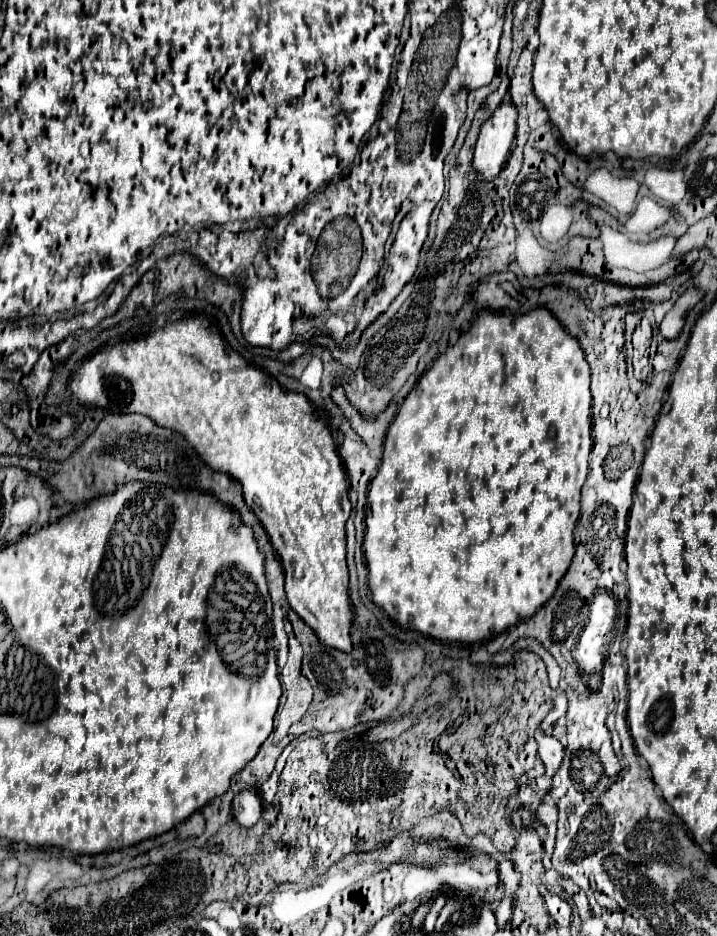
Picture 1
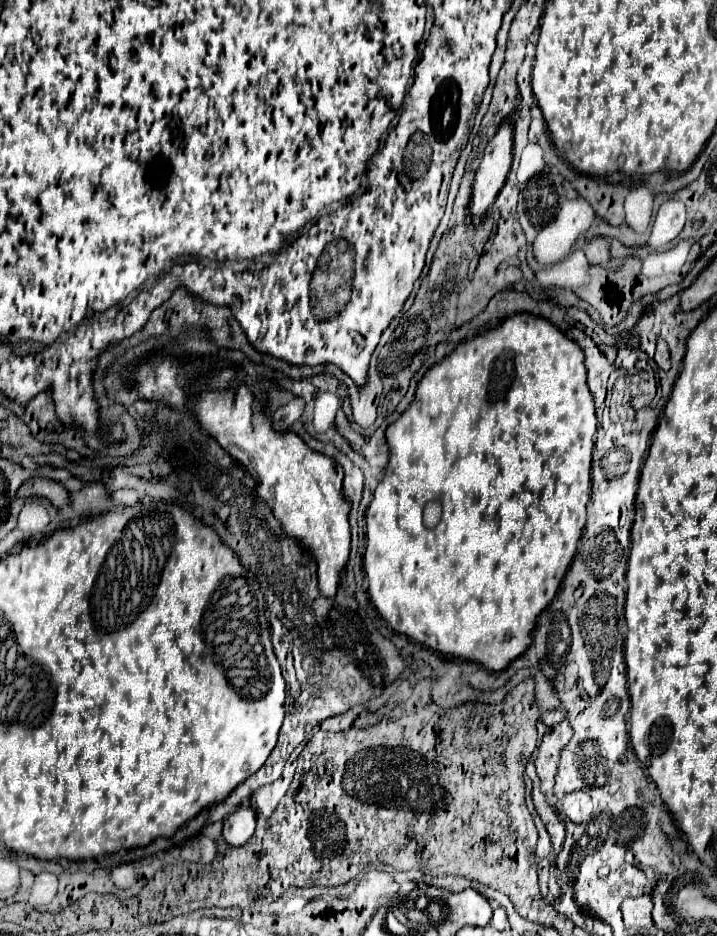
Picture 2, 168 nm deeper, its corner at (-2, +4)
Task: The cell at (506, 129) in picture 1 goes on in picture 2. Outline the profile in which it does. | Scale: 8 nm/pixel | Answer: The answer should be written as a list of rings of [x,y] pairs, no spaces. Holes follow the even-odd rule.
[[[505,120],[501,128],[495,132],[495,136],[487,142],[483,156],[479,160],[479,168],[475,172],[473,192],[471,192],[471,210],[475,218],[483,218],[491,204],[495,202],[499,190],[505,184],[505,178],[509,174],[513,154],[513,124]]]

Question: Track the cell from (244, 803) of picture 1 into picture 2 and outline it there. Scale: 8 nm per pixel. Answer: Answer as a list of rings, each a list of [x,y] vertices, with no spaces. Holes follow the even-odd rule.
[[[239,806],[233,814],[227,816],[225,826],[223,826],[223,836],[225,836],[225,840],[229,844],[241,846],[241,844],[245,844],[253,836],[255,824],[257,824],[255,810]]]

